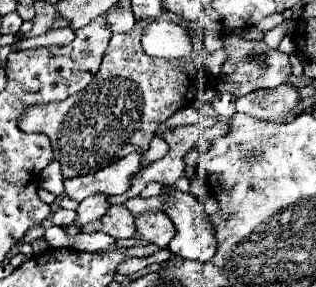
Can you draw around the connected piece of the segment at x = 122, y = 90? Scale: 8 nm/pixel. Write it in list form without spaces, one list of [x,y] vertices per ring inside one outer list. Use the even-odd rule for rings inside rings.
[[[136,21],[128,33],[112,35],[108,47],[102,55],[102,65],[90,85],[84,91],[74,93],[60,103],[40,103],[28,107],[20,117],[20,129],[24,133],[40,131],[48,135],[56,161],[60,161],[64,177],[88,175],[98,169],[108,167],[110,163],[126,157],[128,153],[144,153],[154,137],[154,131],[160,123],[172,117],[178,109],[188,107],[200,93],[206,91],[208,73],[198,69],[192,61],[168,61],[158,57],[148,57],[141,45],[142,21]]]

